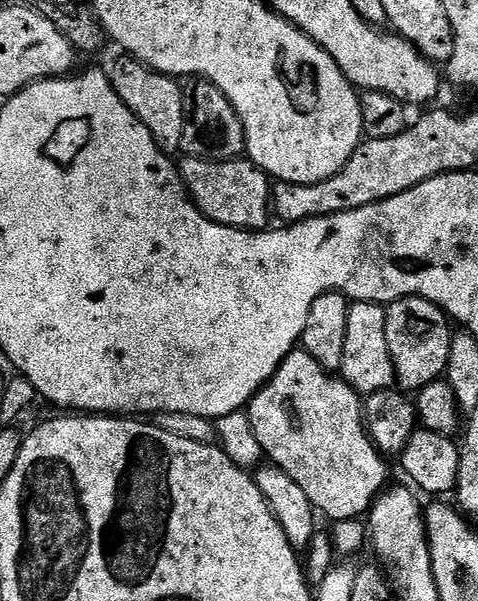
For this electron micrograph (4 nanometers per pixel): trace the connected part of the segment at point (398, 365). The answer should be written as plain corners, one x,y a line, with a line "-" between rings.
419,297
400,299
387,308
386,345
390,349
397,380
405,388
419,389
439,380
448,370
450,341
454,334
450,320
439,307

